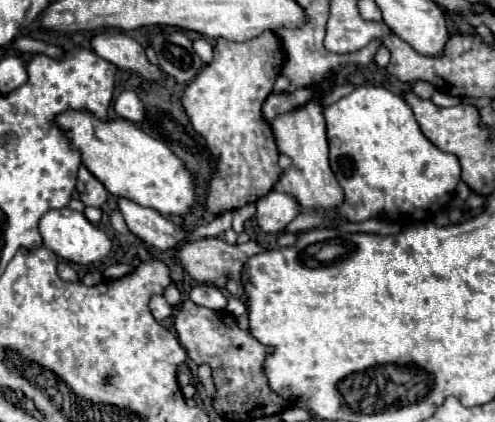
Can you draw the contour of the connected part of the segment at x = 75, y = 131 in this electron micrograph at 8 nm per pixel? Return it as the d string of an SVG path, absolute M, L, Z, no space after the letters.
M64 110L54 122L80 154L82 166L86 166L110 194L128 198L140 206L150 206L160 214L184 214L190 210L194 202L192 174L164 142L148 136L134 122L126 122L124 118L100 120L88 110Z

